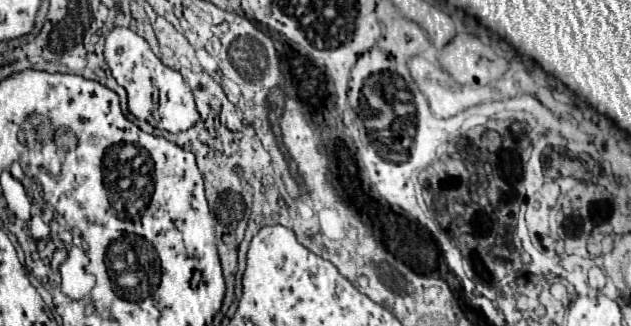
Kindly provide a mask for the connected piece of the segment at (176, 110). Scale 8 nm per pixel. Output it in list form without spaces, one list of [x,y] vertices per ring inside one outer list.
[[[113,28],[105,38],[105,62],[117,80],[125,88],[129,98],[129,112],[147,120],[153,128],[167,132],[185,132],[199,122],[199,112],[195,108],[193,94],[183,82],[181,74],[163,66],[161,60],[151,52],[149,44],[129,28]]]

